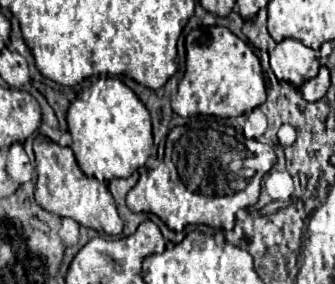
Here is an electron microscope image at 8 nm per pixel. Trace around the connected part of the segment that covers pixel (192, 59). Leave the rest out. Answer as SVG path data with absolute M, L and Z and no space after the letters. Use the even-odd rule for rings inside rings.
M224 26L196 28L186 36L186 72L178 84L172 110L180 116L206 114L218 118L242 116L266 100L266 86L258 56Z

